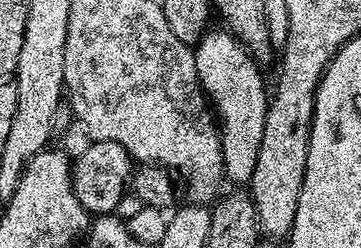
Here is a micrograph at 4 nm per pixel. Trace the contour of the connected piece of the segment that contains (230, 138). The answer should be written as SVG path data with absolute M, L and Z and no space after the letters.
M207 30L193 48L196 61L196 73L202 82L202 90L212 104L213 114L220 124L222 136L222 170L225 178L234 185L249 184L252 173L256 169L256 156L260 153L260 140L264 138L264 117L268 102L268 83L262 80L259 64L250 56L250 52L239 43L238 38L230 34L229 30Z

